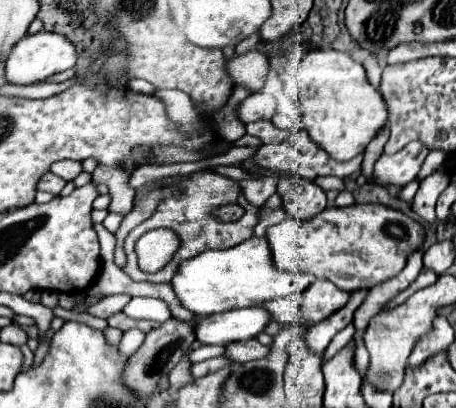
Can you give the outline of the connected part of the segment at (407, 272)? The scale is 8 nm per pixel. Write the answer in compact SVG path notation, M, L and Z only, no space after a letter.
M417 249L415 253L411 253L407 257L407 265L403 267L403 271L399 275L395 275L393 279L381 283L381 285L375 285L371 287L365 303L355 311L355 317L353 317L353 323L355 323L355 329L357 329L357 349L355 349L355 361L357 361L357 367L361 371L361 375L365 373L367 369L367 361L369 361L369 353L363 345L363 329L367 327L369 319L373 315L379 313L379 309L391 301L399 291L403 291L407 285L411 285L419 273L419 269L423 267L423 249Z

